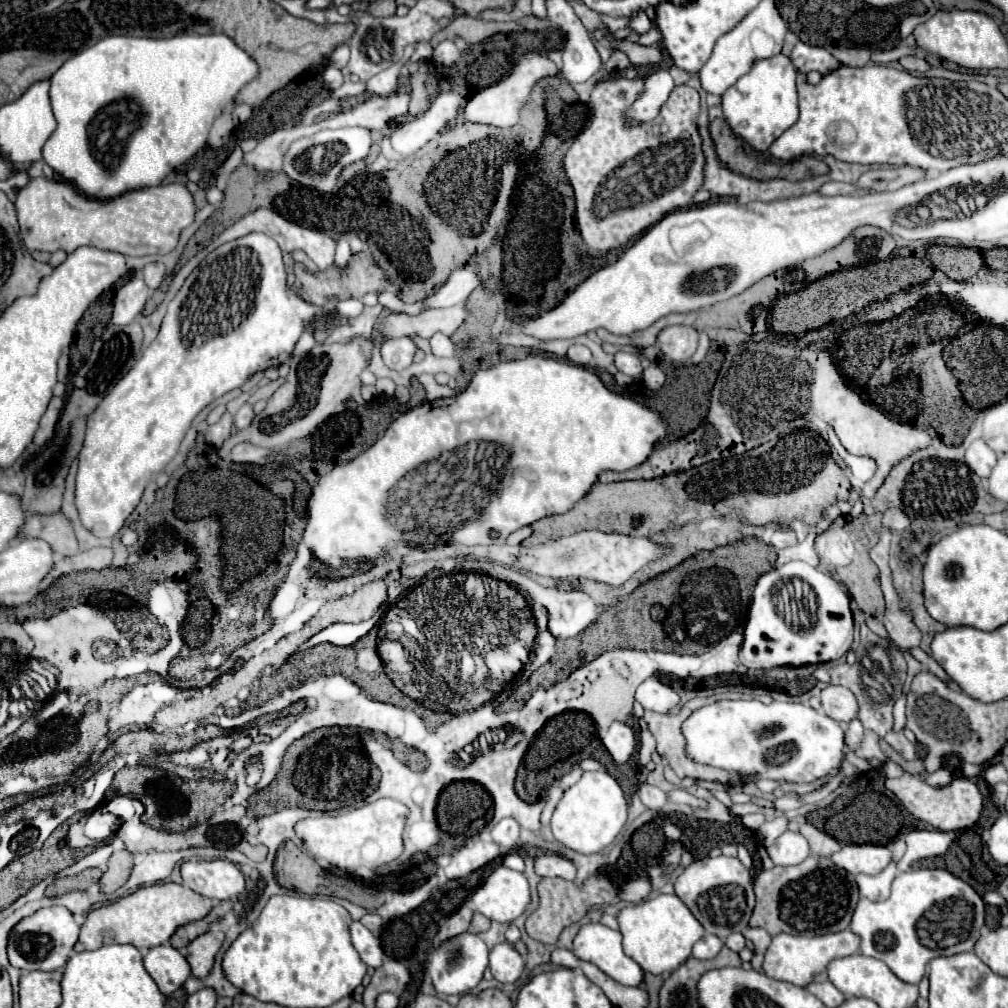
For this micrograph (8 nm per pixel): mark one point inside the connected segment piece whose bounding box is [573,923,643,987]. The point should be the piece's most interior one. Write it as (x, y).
(594, 942)

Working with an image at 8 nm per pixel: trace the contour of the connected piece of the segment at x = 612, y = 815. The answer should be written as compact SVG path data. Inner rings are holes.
M587 771L563 793L551 817L551 831L561 845L577 853L591 855L603 851L619 835L625 821L627 801L619 783L607 771Z

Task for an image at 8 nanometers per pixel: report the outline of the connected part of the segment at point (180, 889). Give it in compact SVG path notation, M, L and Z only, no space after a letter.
M157 883L157 885L141 887L135 893L117 899L115 903L89 911L85 923L81 925L75 951L99 949L109 943L129 943L129 945L135 945L137 949L157 947L167 943L171 935L177 931L177 927L203 919L211 911L211 907L213 907L211 899L191 891L185 885Z

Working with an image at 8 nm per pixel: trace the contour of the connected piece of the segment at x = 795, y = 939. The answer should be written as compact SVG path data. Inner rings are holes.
M849 929L839 931L839 933L815 935L815 937L779 933L779 935L773 937L773 941L771 941L769 949L767 949L763 971L771 979L789 981L793 985L805 987L809 981L813 981L813 977L817 973L823 973L827 969L829 961L833 961L837 957L849 957L849 955L855 955L855 953L859 953L859 937L855 933L851 933Z

